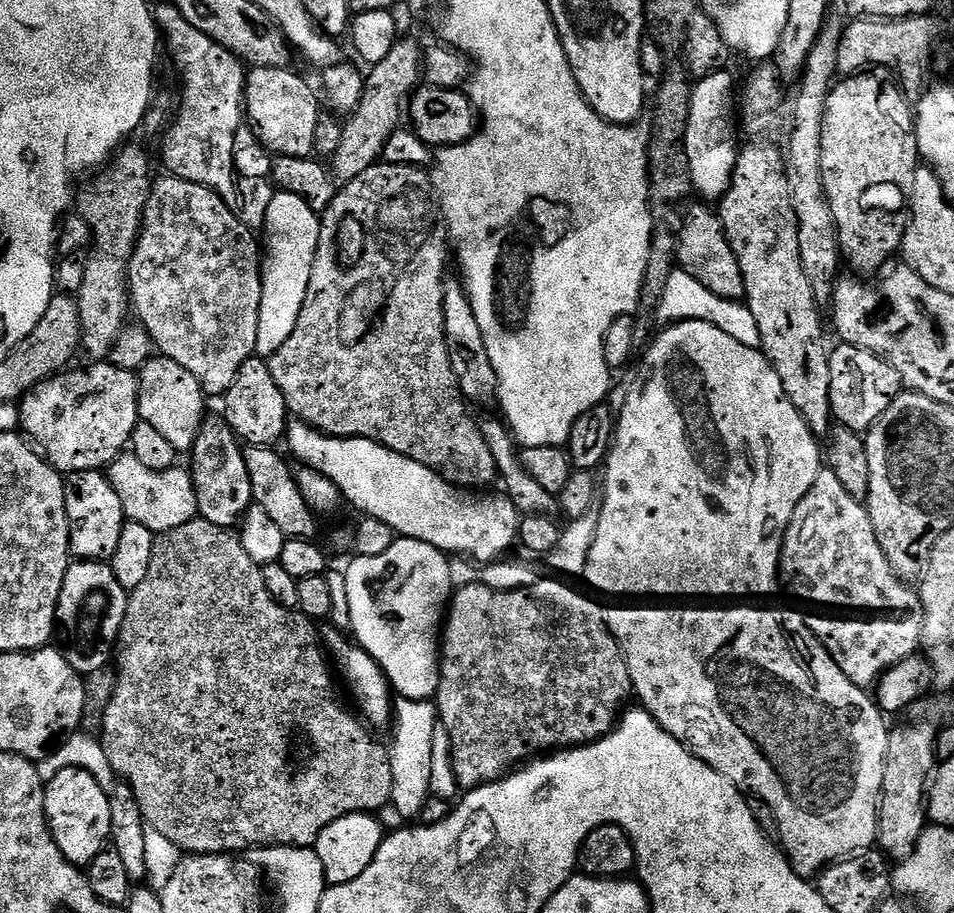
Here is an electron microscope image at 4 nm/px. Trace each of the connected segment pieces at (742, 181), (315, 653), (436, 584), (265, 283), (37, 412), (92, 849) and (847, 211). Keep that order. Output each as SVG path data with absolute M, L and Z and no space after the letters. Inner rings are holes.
M746 143L739 149L739 156L737 158L736 169L733 172L732 184L729 190L719 201L718 215L724 224L724 232L728 240L732 243L732 248L736 252L736 257L740 262L740 269L744 274L744 296L748 309L754 314L754 318L758 322L760 330L759 343L762 345L763 351L766 353L772 365L778 370L778 374L784 383L788 397L790 397L797 407L804 414L804 419L808 421L812 431L816 433L817 437L824 438L829 435L830 429L834 424L834 417L832 414L832 403L830 402L830 358L832 357L830 351L830 344L824 341L824 320L820 317L821 301L818 299L816 290L806 270L802 264L802 250L799 249L798 244L798 214L794 206L794 198L792 197L792 187L788 181L788 169L786 167L786 156L783 151L780 152L772 144L748 144Z
M197 518L186 522L186 526L178 526L157 535L154 558L150 558L150 571L146 573L142 586L131 589L128 597L126 618L122 622L118 641L118 655L114 660L114 668L116 664L120 677L104 708L102 743L106 758L110 758L110 766L117 777L128 784L130 790L134 790L138 806L142 806L145 824L168 838L181 853L219 856L248 854L248 851L251 853L262 848L312 848L322 830L338 822L338 818L360 813L376 814L391 805L394 774L389 749L385 741L383 744L375 740L365 721L336 697L336 684L332 681L334 668L322 643L321 633L316 633L316 628L317 625L307 616L284 608L272 597L263 567L256 564L250 554L246 554L239 535L229 529Z
M398 538L386 550L386 554L377 556L356 556L353 564L349 566L348 573L344 576L344 592L348 595L348 610L352 614L352 630L355 643L359 644L365 652L369 652L378 662L378 666L384 671L388 678L388 683L392 685L395 695L405 700L425 700L431 701L437 690L440 689L440 661L442 659L442 621L446 616L446 609L454 595L454 583L451 576L453 565L448 562L449 557L440 552L434 546L430 546L421 540L409 540Z
M277 191L266 210L262 229L261 313L258 314L258 340L255 355L267 358L277 352L294 334L306 290L318 268L318 242L321 217L298 194Z
M92 362L81 372L65 370L43 380L19 401L21 431L35 444L49 464L61 474L107 469L131 445L134 426L141 423L138 410L140 377L110 362Z
M67 768L44 785L44 809L58 850L72 864L90 866L108 847L112 838L109 793L98 786L94 774Z
M852 74L841 79L824 99L822 176L847 263L849 260L858 268L878 270L901 251L904 229L908 226L906 209L916 189L916 169L921 167L922 157L910 108L908 112L895 90L887 88L878 77L864 75L868 74Z

